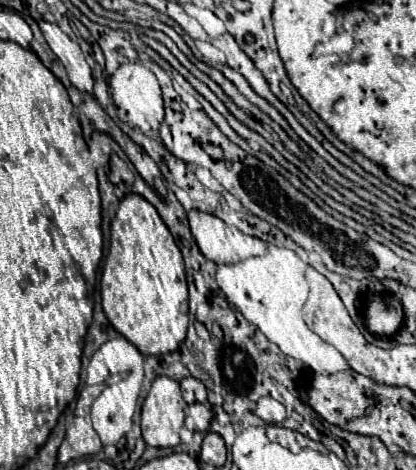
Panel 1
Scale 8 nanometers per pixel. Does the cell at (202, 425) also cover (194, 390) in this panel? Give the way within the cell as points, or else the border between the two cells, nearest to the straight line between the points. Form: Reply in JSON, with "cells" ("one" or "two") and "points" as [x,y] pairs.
{"cells":"two","points":[[187,404],[210,404]]}

